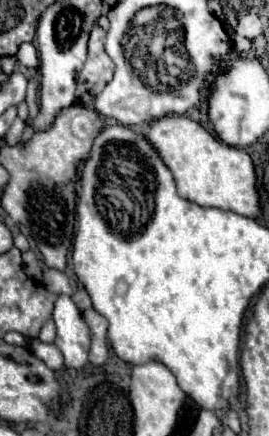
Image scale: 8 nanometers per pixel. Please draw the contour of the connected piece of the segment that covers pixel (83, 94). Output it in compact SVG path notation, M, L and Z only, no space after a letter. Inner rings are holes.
M95 25L89 35L89 57L85 61L85 67L77 75L77 103L83 107L91 107L97 93L105 87L105 83L113 77L113 61L103 49L105 43L105 31Z

